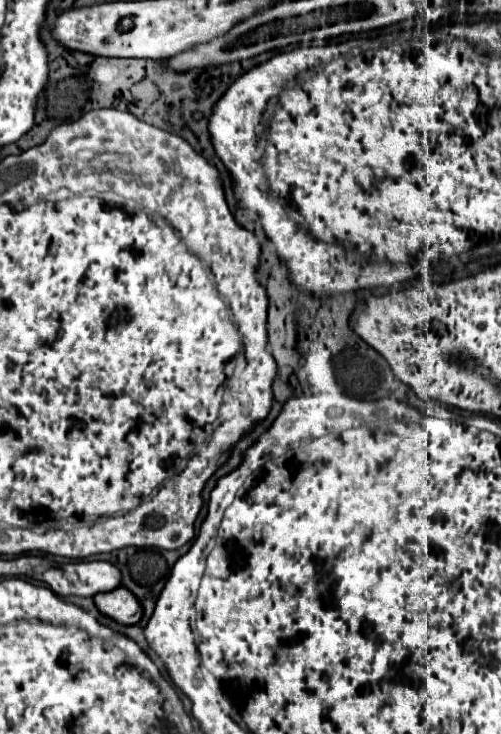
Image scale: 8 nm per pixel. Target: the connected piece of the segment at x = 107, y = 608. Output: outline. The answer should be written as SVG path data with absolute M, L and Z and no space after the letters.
M117 587L107 593L97 593L93 597L93 601L105 617L109 617L121 625L135 625L135 623L139 623L139 619L143 615L143 609L141 609L139 601L135 601L135 595L127 593L127 589L123 589L123 587Z

